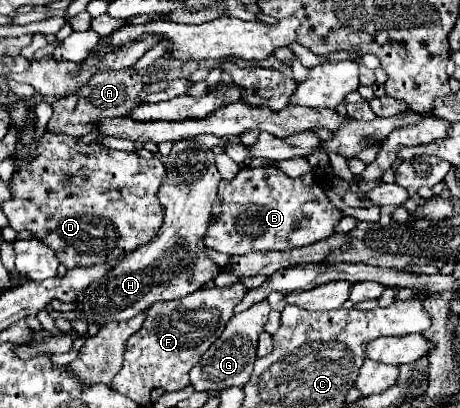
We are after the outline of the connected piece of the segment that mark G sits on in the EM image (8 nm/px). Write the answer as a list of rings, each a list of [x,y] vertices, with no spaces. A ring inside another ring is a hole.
[[[267,300],[257,302],[255,306],[235,314],[219,340],[201,356],[201,362],[191,370],[191,386],[195,390],[223,390],[229,386],[243,386],[253,370],[253,362],[257,360],[257,338],[265,328],[267,316],[271,312],[271,306]]]

